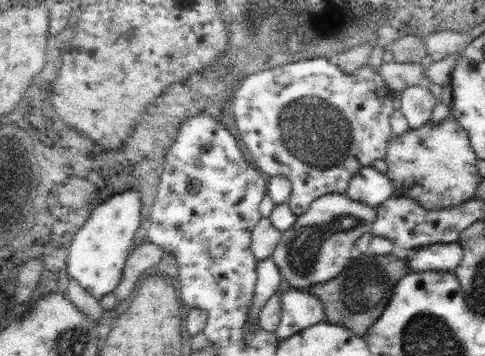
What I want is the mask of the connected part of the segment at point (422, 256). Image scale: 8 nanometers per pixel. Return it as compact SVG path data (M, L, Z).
M458 241L435 243L415 249L413 256L406 257L407 267L413 270L454 270L463 259L463 248Z

